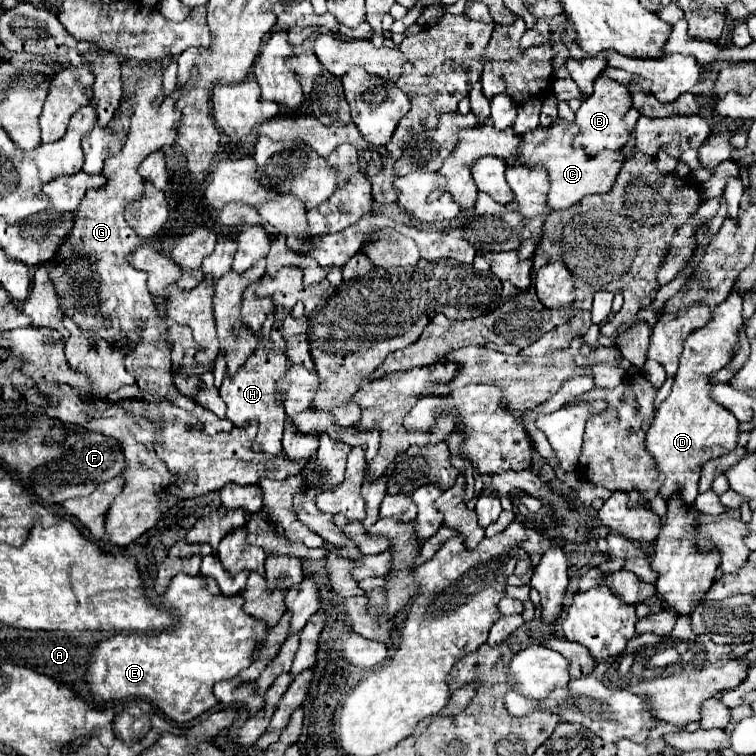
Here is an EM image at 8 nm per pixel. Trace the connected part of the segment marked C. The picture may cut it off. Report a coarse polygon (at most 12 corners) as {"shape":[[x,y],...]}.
{"shape":[[576,123],[522,135],[514,163],[542,165],[548,207],[610,191],[624,153],[572,149]]}

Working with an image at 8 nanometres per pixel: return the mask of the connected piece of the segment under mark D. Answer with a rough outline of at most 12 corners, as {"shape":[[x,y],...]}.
{"shape":[[736,291],[688,335],[672,391],[646,433],[664,499],[738,443],[708,375],[744,327]]}

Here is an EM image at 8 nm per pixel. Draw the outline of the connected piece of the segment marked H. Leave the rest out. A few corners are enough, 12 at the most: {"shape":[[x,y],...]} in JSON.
{"shape":[[280,321],[270,343],[224,377],[220,397],[236,427],[258,421],[254,451],[282,453],[286,371]]}

